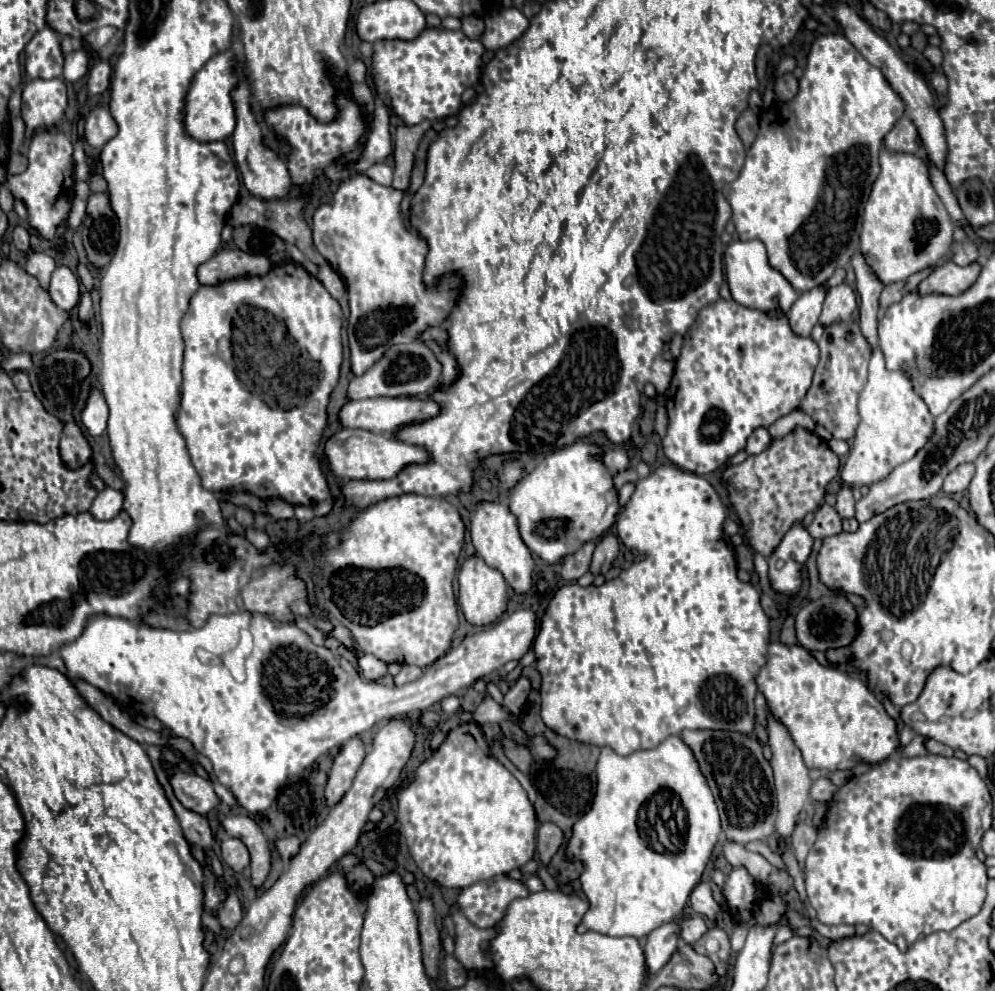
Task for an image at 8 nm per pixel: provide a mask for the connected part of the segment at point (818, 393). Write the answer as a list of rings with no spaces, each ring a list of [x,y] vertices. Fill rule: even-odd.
[[[847,321],[825,327],[825,333],[819,341],[819,351],[821,357],[815,367],[813,383],[801,401],[801,411],[811,415],[817,425],[825,427],[833,439],[851,439],[859,425],[857,399],[867,381],[871,349],[865,345],[865,337],[861,337],[857,321]]]

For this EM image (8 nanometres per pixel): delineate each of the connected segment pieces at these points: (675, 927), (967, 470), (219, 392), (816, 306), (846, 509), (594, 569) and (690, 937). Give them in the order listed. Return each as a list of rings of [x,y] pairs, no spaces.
[[[669,921],[647,935],[645,943],[645,967],[649,975],[655,975],[675,953],[679,941],[679,923]]]
[[[963,463],[959,465],[957,469],[953,469],[945,481],[943,481],[943,491],[945,493],[959,493],[959,491],[965,491],[967,485],[971,483],[973,479],[973,473],[975,473],[975,465],[973,463]]]
[[[283,261],[269,269],[267,275],[257,277],[235,277],[221,281],[217,285],[201,285],[191,297],[189,311],[181,321],[181,333],[185,341],[185,359],[183,359],[183,383],[181,383],[181,403],[177,409],[177,427],[187,441],[187,451],[191,461],[201,475],[203,487],[209,491],[229,491],[229,489],[247,489],[263,499],[283,497],[293,505],[311,505],[313,501],[325,501],[329,497],[329,487],[321,465],[315,457],[315,447],[319,445],[321,433],[327,425],[327,401],[339,379],[339,365],[343,359],[341,347],[341,321],[343,313],[339,301],[329,295],[317,277],[305,271],[303,265],[295,261]]]
[[[817,287],[799,295],[799,299],[793,303],[793,309],[787,313],[789,325],[795,335],[799,337],[811,335],[811,329],[819,321],[823,299],[825,299],[825,287]]]
[[[841,487],[837,491],[837,503],[835,503],[835,509],[841,517],[853,517],[853,505],[855,505],[855,499],[851,495],[851,489],[849,487]]]
[[[605,533],[597,547],[595,547],[595,553],[593,553],[593,561],[591,561],[591,573],[597,575],[597,573],[605,573],[609,571],[613,559],[617,557],[619,553],[619,541],[613,533]]]
[[[693,915],[693,917],[687,917],[683,923],[681,923],[681,939],[685,943],[695,943],[703,933],[707,931],[707,921],[701,917],[701,915]]]

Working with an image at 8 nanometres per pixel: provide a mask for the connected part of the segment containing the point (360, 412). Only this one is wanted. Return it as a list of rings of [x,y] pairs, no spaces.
[[[375,397],[365,401],[347,401],[339,411],[339,421],[343,427],[351,429],[365,429],[371,433],[393,433],[409,423],[425,421],[439,413],[439,405],[431,399],[389,399],[389,397]]]

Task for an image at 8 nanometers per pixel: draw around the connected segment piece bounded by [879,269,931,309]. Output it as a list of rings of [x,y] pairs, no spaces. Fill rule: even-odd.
[[[925,269],[925,271],[915,273],[913,277],[905,279],[905,281],[885,285],[885,287],[883,287],[883,291],[881,291],[881,297],[879,297],[879,305],[881,305],[883,309],[887,309],[891,303],[897,303],[905,293],[909,293],[909,291],[917,289],[917,285],[919,285],[927,275],[929,275],[929,271],[931,271],[931,269]]]

